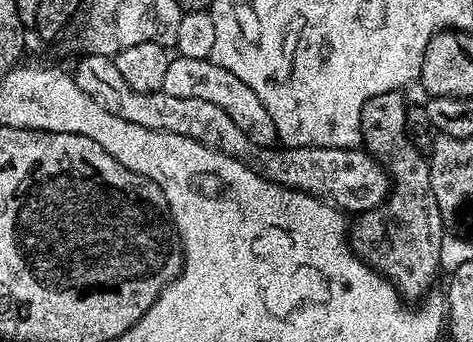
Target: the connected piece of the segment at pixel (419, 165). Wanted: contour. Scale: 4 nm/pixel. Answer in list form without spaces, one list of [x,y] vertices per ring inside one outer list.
[[[400,90],[383,92],[364,103],[364,109],[360,115],[362,147],[388,172],[390,191],[388,199],[382,201],[377,208],[372,208],[369,212],[361,212],[353,219],[356,220],[353,224],[351,221],[350,243],[353,252],[369,268],[376,269],[390,280],[401,297],[412,301],[426,295],[431,290],[436,275],[441,275],[440,243],[446,234],[446,228],[444,228],[446,216],[440,211],[440,204],[434,198],[434,186],[430,186],[432,171],[428,169],[428,156],[420,153],[408,137],[408,108],[404,105],[404,94]]]

